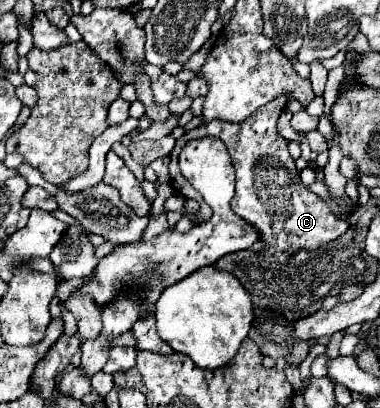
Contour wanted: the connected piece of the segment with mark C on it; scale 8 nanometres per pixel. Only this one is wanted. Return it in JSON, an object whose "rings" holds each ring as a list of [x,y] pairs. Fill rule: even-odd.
{"rings":[[[281,95],[275,101],[267,103],[265,107],[257,109],[243,123],[211,121],[207,125],[201,125],[199,129],[187,131],[181,139],[177,139],[177,145],[169,155],[171,157],[169,173],[173,189],[183,197],[193,199],[197,193],[193,185],[181,175],[177,165],[181,147],[191,139],[203,137],[217,137],[227,145],[237,175],[231,211],[259,231],[261,241],[265,243],[265,249],[261,249],[261,253],[265,255],[265,259],[273,259],[273,263],[289,263],[289,255],[295,255],[297,251],[315,251],[317,247],[331,243],[333,239],[339,239],[349,229],[347,219],[337,219],[331,213],[329,205],[301,183],[299,173],[295,169],[295,161],[289,157],[287,141],[277,133],[277,119],[285,105],[287,97]]]}

